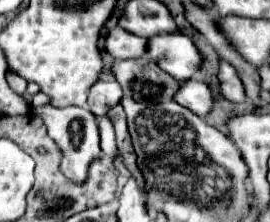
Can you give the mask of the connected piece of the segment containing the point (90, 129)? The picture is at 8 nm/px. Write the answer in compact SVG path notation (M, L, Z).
M41 106L35 108L35 114L43 118L49 136L59 144L59 148L63 150L63 162L61 162L61 172L75 180L75 182L83 182L87 176L87 168L89 164L99 156L101 148L99 148L99 128L95 122L95 114L91 114L91 110L87 108L79 108L79 106L67 106L67 108L55 108L55 106Z

